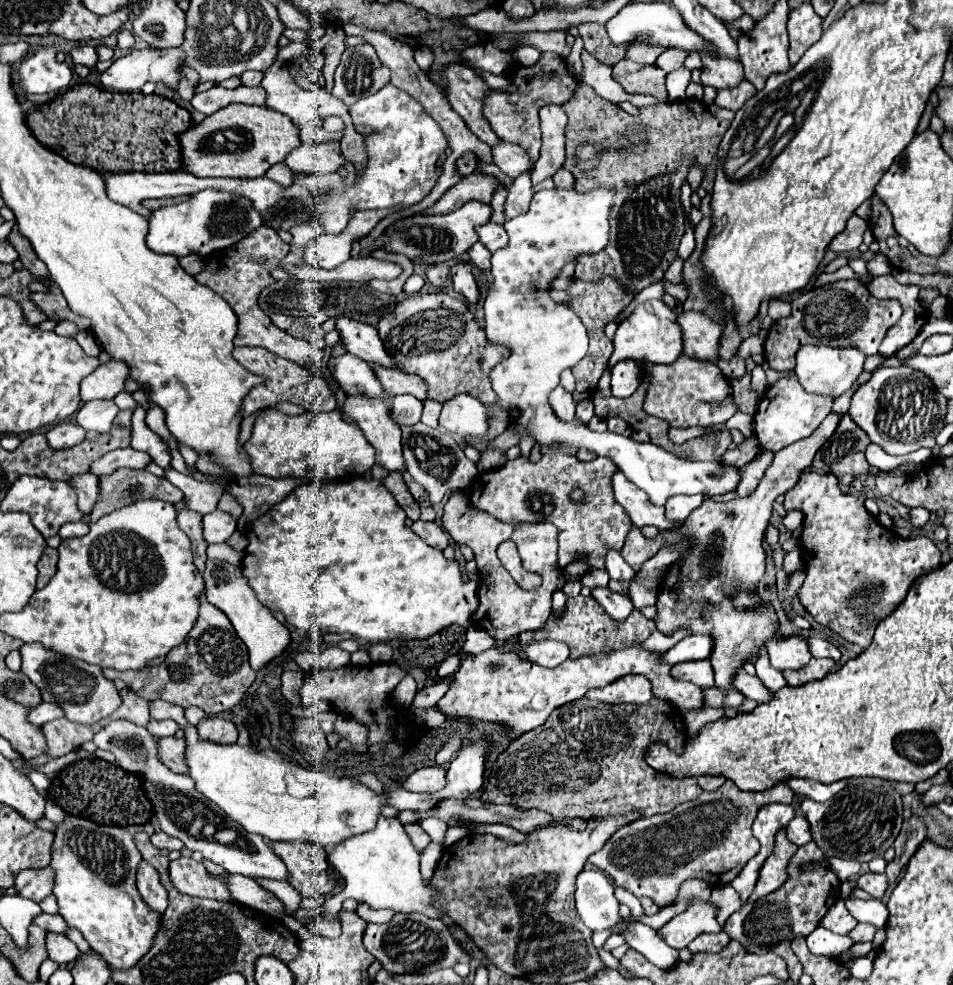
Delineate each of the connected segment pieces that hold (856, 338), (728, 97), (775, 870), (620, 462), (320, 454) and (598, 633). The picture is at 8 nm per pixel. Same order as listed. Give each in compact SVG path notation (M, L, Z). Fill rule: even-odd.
M846 279L814 287L792 299L792 315L778 319L768 331L764 343L764 357L776 371L790 373L794 369L794 355L802 345L828 345L828 347L858 347L864 355L878 353L886 331L900 319L902 307L898 301L874 299L858 279Z
M744 79L742 83L738 83L738 85L732 87L732 89L722 89L722 91L718 91L718 95L716 95L716 105L724 107L724 109L736 111L736 109L740 109L740 105L744 105L744 101L746 101L748 97L752 97L754 93L756 93L756 87L752 87L750 81Z
M780 829L776 833L776 845L774 845L774 851L772 855L766 859L764 867L760 869L760 877L758 877L758 883L756 883L756 889L752 891L752 895L748 897L750 903L758 901L760 897L764 895L770 895L772 891L776 891L778 887L782 887L788 879L788 863L792 859L792 855L796 853L796 845L792 845L788 839L786 839L786 833L784 829Z
M600 187L600 189L588 191L588 193L578 193L574 189L572 191L550 189L550 191L534 193L528 213L518 215L518 217L504 223L504 229L506 229L510 241L504 249L498 249L496 253L492 253L492 277L494 277L494 281L492 281L490 293L486 295L486 301L484 301L484 319L486 319L484 331L486 331L488 343L502 345L502 347L510 349L510 357L500 361L488 373L488 377L492 381L492 389L498 395L496 405L502 411L506 411L508 415L512 409L518 409L520 413L516 417L508 417L508 427L514 429L516 433L526 433L526 427L528 427L528 435L532 435L540 447L544 447L544 445L568 445L572 449L588 449L590 453L594 453L598 457L608 457L628 477L628 481L632 481L636 487L646 491L646 495L650 497L650 503L654 503L658 507L664 507L666 499L672 495L678 495L678 493L684 493L684 495L708 493L710 497L730 493L738 487L740 477L734 471L724 473L724 467L718 463L680 459L680 457L660 449L658 445L638 443L632 437L610 433L610 431L596 433L582 421L562 421L560 417L556 417L556 413L550 407L548 398L550 393L559 385L560 373L568 367L572 369L588 351L586 327L576 317L576 313L572 313L572 309L568 309L562 303L554 303L548 297L550 281L560 273L560 269L566 261L576 259L580 253L592 255L592 253L604 249L604 245L608 241L610 207L612 207L610 189Z
M340 388L336 393L337 406L328 413L316 413L314 419L302 419L300 415L286 415L274 407L266 407L254 421L252 437L244 443L244 451L250 457L252 471L258 475L282 479L306 479L314 473L316 481L330 481L338 477L360 477L374 465L374 449L368 445L358 425L346 423L342 415L342 403L346 393Z
M578 595L574 599L568 599L566 611L564 611L562 617L550 617L548 623L538 631L520 633L520 643L530 643L532 639L558 639L558 641L564 641L570 647L570 659L578 659L578 657L594 657L594 655L600 655L600 653L610 653L612 647L622 649L622 647L628 647L628 645L638 645L654 629L656 629L654 621L646 619L638 611L634 611L628 617L628 621L612 623L612 617L608 617L608 613L604 613L604 609L600 609L600 603L594 597Z

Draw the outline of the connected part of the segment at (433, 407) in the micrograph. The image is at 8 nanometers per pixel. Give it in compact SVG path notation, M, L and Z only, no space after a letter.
M424 401L424 411L422 411L422 423L428 427L438 427L438 415L440 415L440 405L438 401Z

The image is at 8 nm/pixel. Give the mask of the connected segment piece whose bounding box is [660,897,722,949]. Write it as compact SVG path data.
M690 899L688 907L678 913L670 923L666 923L660 933L674 949L686 947L702 933L718 933L722 927L716 923L718 909L702 899Z

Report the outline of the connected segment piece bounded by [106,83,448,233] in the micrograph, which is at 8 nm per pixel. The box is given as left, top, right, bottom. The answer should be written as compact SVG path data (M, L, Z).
M386 85L378 93L364 97L348 107L350 119L356 127L370 127L374 133L362 135L368 163L364 169L356 169L356 177L350 185L346 179L334 173L314 173L314 175L296 175L290 187L282 187L280 183L262 177L238 179L238 177L196 177L192 173L108 173L106 175L106 191L108 197L120 205L130 207L132 211L144 215L144 207L140 201L144 199L168 199L182 195L196 195L204 189L220 189L234 197L250 199L252 207L260 213L262 223L272 227L274 231L290 231L294 225L302 225L312 221L312 217L320 223L324 233L340 233L356 211L372 211L372 209L406 209L420 203L436 179L442 175L444 151L448 147L442 129L436 125L432 117L428 117L422 105L396 89L394 85Z

